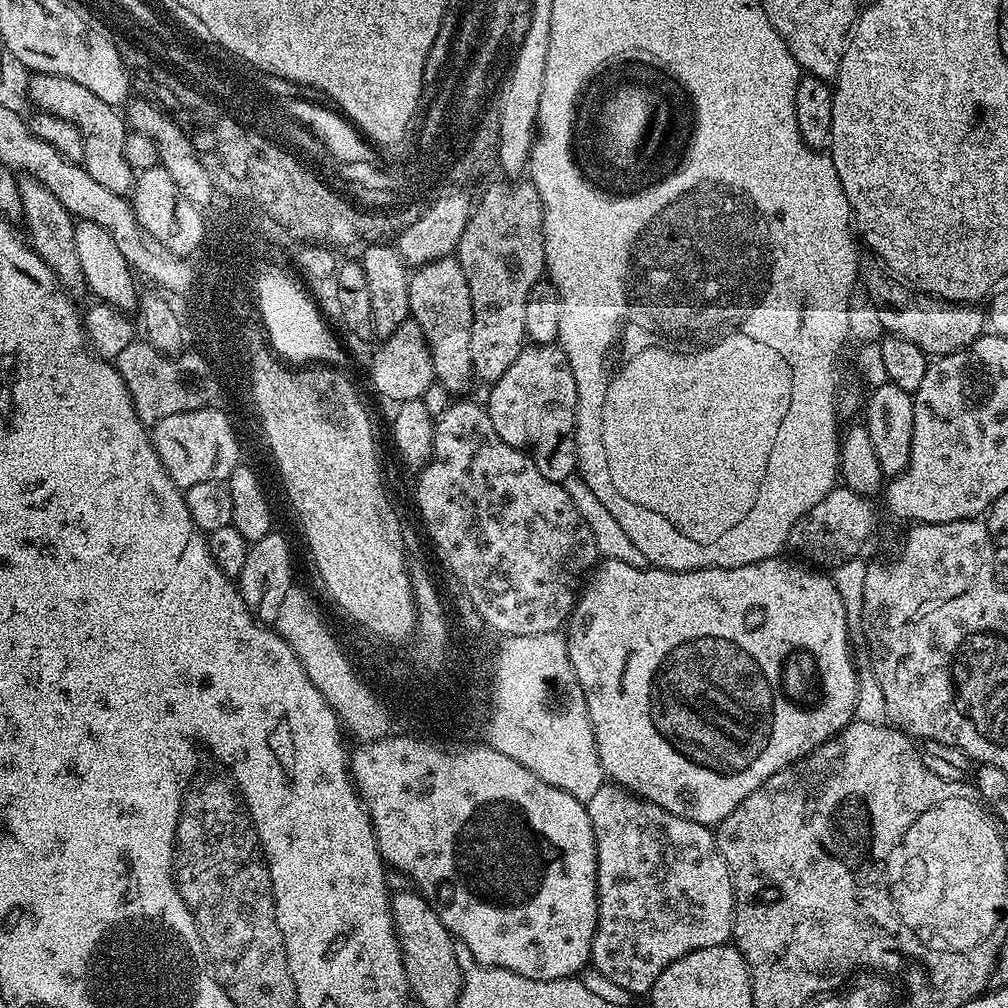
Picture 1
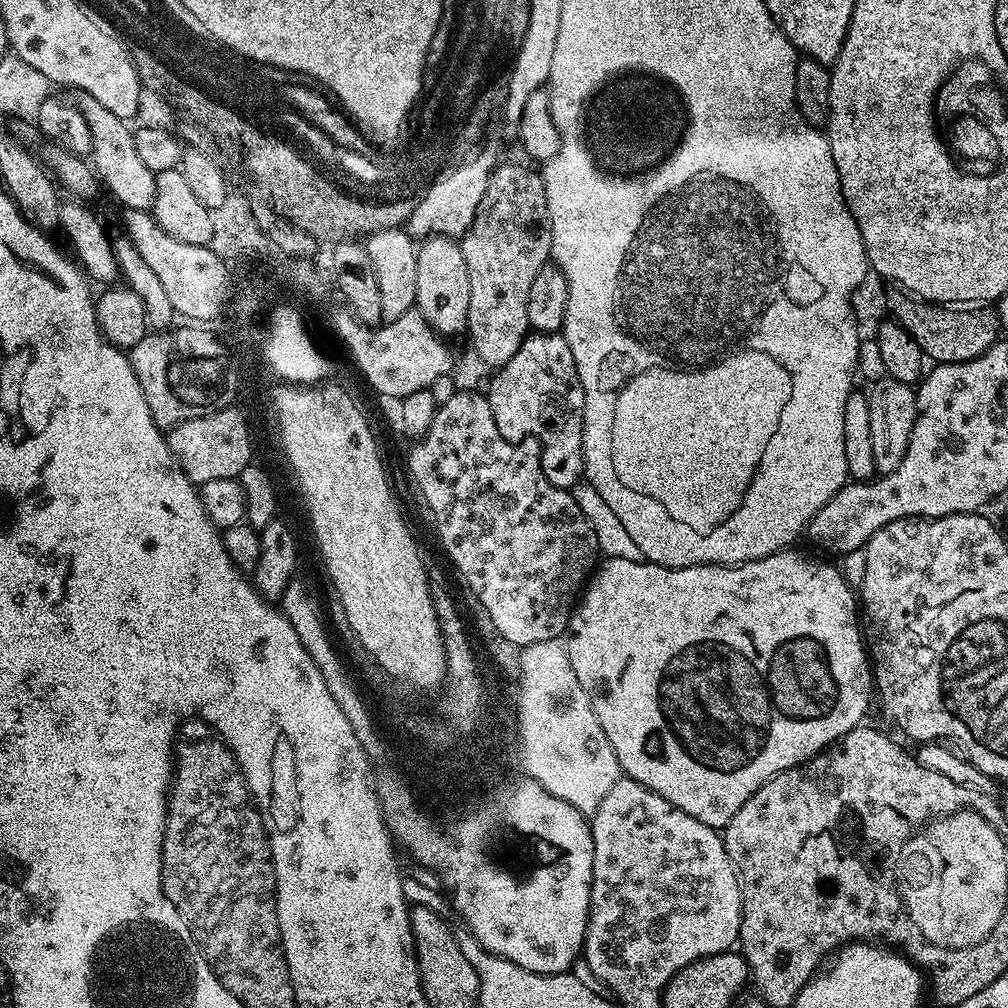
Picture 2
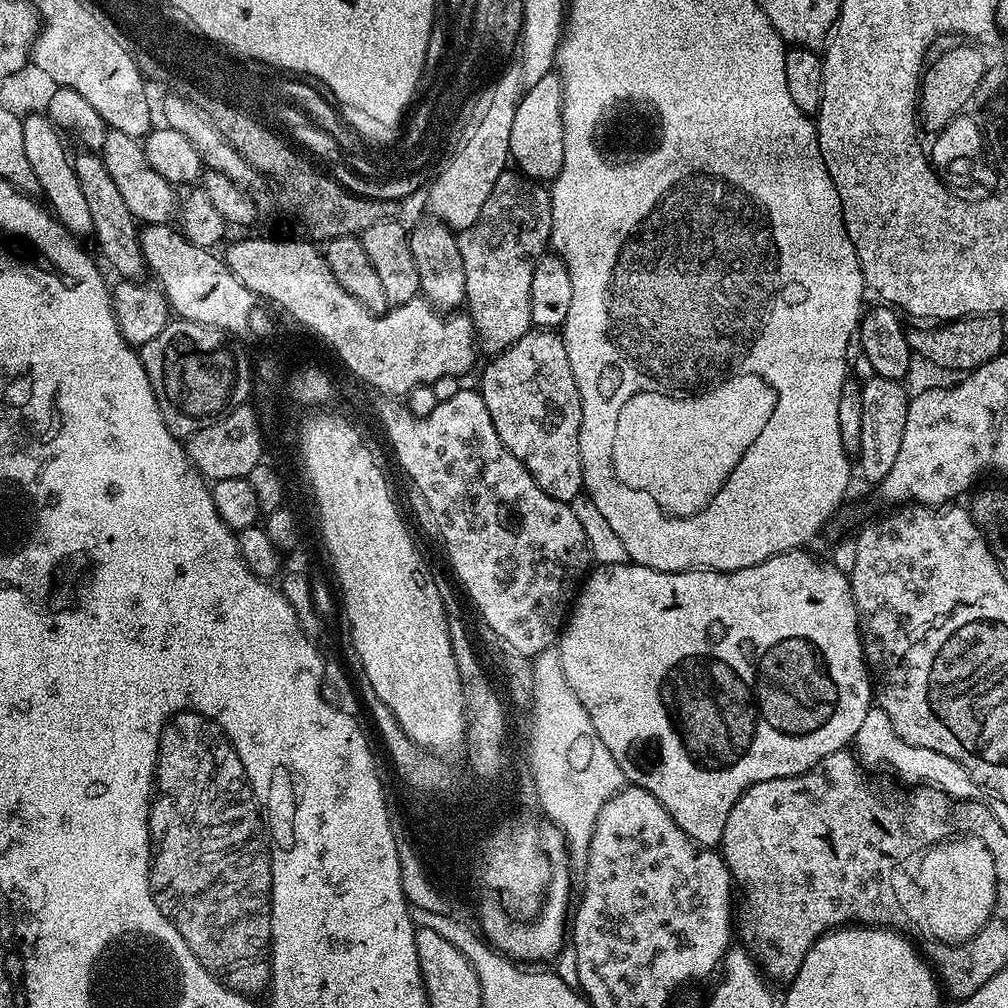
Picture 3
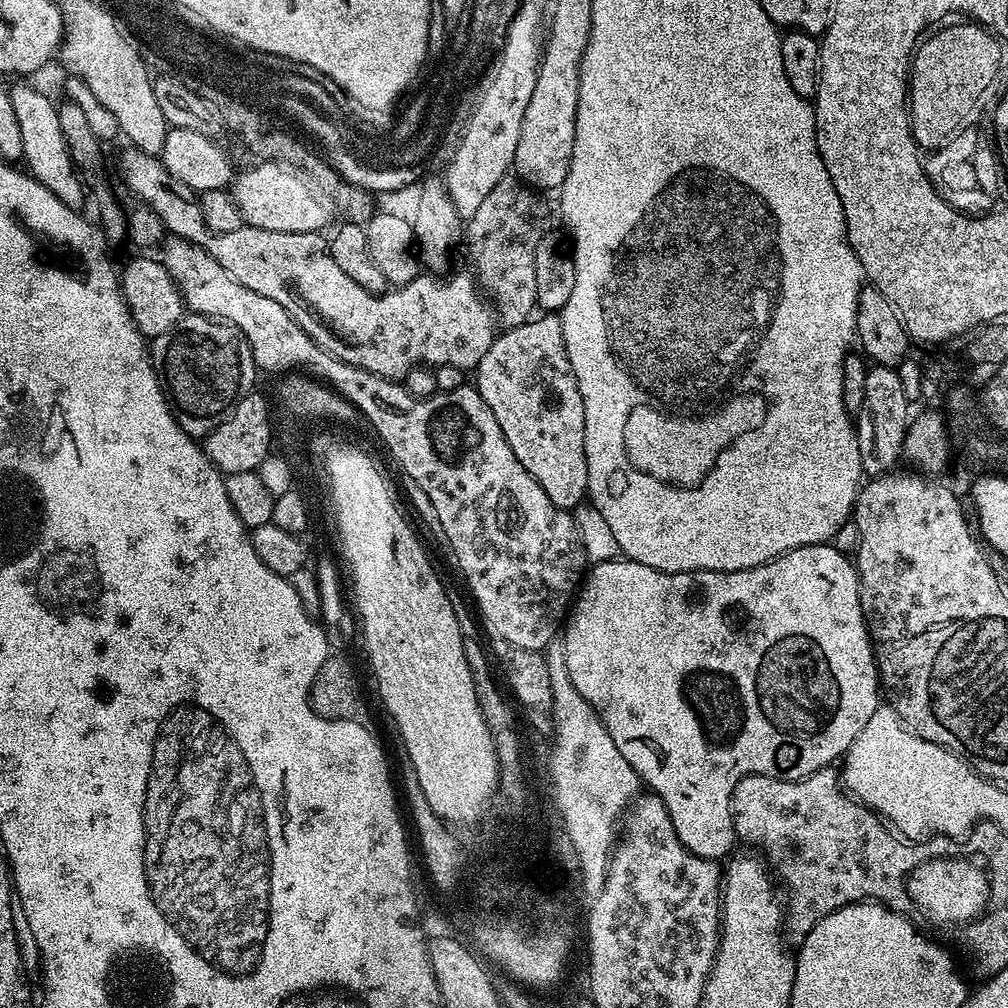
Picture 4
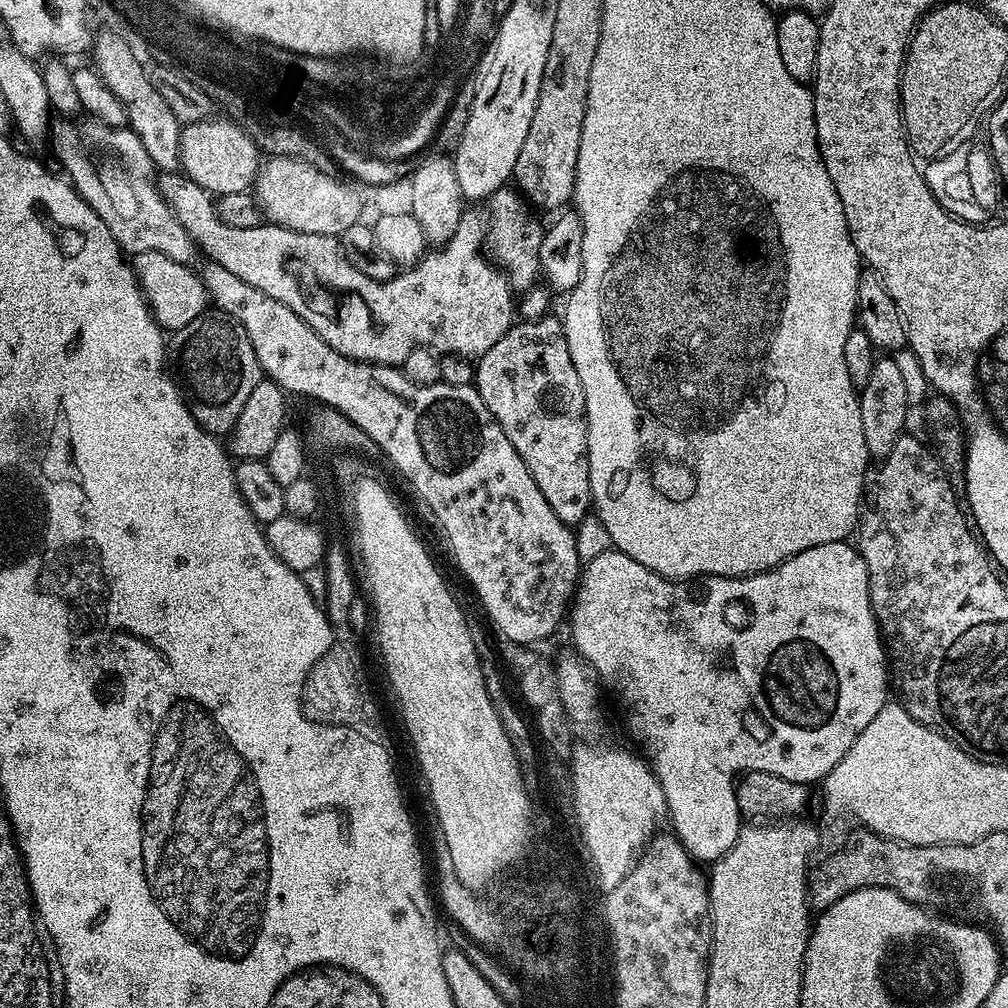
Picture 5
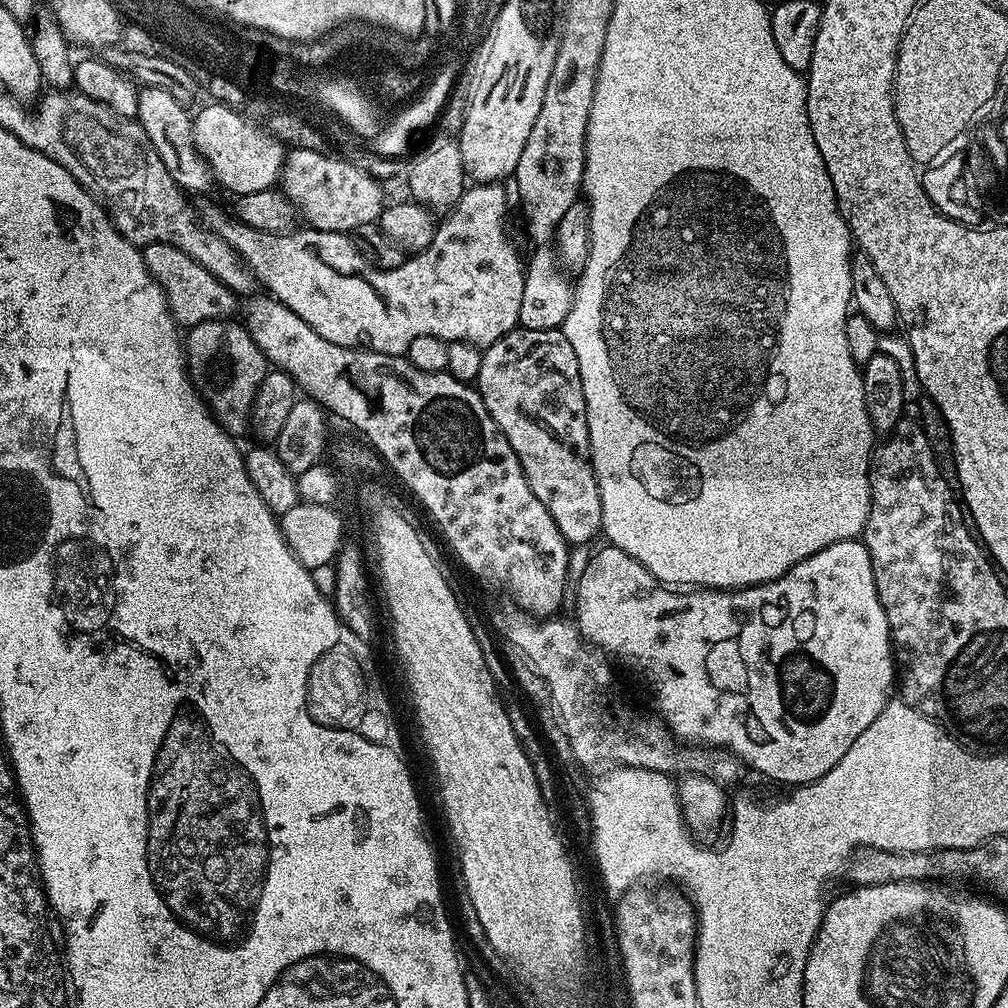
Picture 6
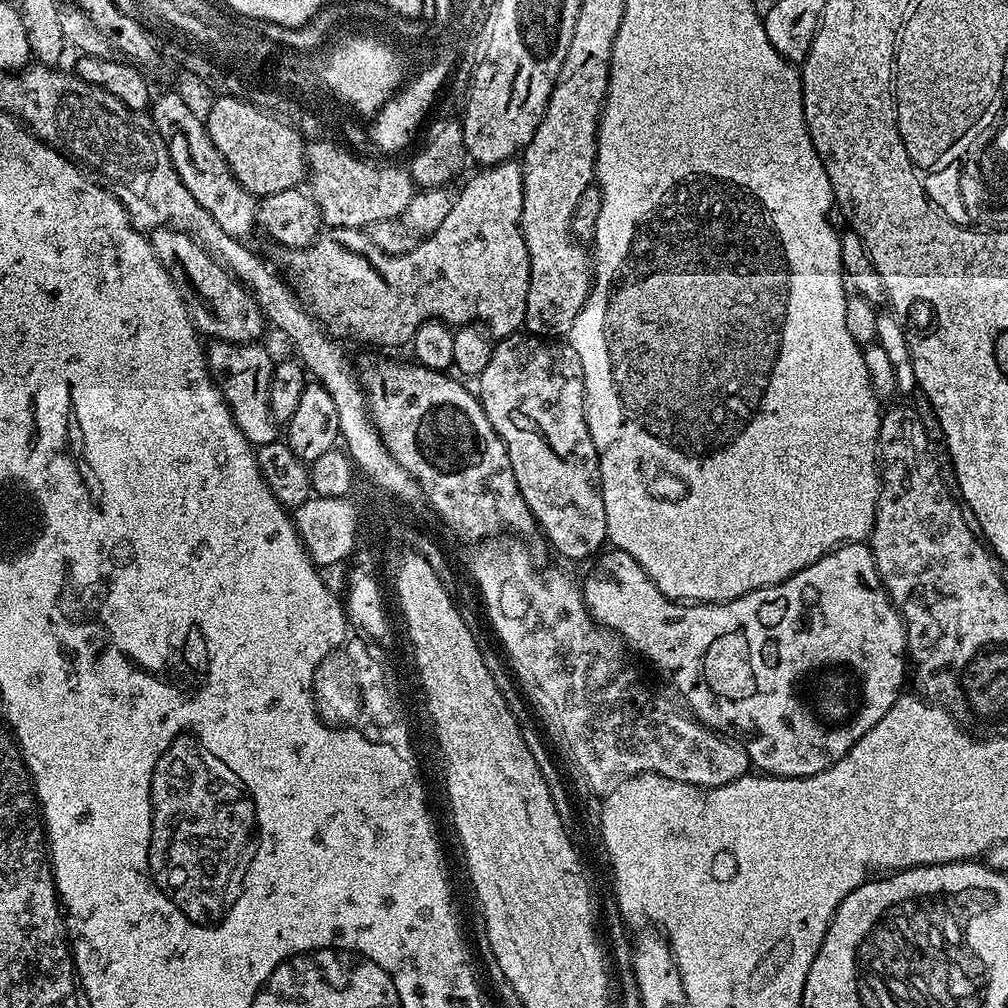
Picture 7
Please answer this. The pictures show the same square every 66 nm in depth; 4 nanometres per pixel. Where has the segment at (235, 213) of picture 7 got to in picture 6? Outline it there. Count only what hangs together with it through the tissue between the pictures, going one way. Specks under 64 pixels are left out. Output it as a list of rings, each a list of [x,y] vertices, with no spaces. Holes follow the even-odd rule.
[[[144,86],[140,88],[136,119],[146,130],[146,138],[150,138],[154,150],[158,150],[158,158],[162,158],[166,170],[170,170],[170,178],[174,178],[174,182],[179,188],[183,188],[185,193],[193,194],[192,192],[204,192],[208,187],[213,187],[214,177],[196,148],[192,133],[193,117],[190,112],[188,116],[184,108],[185,105],[166,89],[159,86]]]

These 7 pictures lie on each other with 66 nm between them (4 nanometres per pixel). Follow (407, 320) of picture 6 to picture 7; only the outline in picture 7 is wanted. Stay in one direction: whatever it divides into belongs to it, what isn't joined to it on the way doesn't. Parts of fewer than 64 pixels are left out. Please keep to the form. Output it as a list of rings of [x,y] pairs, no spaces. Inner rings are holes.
[[[510,159],[476,171],[480,172],[465,182],[460,193],[455,193],[442,226],[406,254],[391,256],[378,250],[363,228],[328,228],[305,248],[281,251],[280,260],[288,267],[286,280],[297,299],[333,337],[349,336],[384,348],[407,345],[418,326],[427,320],[443,320],[449,326],[477,324],[496,338],[519,333],[526,318],[526,294],[530,294],[530,258],[520,229],[522,170],[515,159]]]

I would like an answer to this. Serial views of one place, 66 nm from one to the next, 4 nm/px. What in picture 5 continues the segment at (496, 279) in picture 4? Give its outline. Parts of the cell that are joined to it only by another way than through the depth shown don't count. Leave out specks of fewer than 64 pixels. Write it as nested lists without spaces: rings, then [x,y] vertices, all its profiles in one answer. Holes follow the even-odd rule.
[[[513,187],[500,188],[488,198],[486,207],[489,212],[485,235],[487,251],[496,266],[508,277],[513,293],[523,294],[537,283],[539,277],[540,248],[545,227],[534,216],[535,211],[527,199]]]

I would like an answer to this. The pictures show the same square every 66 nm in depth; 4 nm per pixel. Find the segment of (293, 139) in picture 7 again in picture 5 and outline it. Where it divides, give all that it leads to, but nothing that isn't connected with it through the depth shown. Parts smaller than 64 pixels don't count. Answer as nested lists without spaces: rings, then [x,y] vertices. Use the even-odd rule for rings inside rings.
[[[207,118],[185,123],[180,129],[180,168],[183,175],[217,197],[249,191],[255,185],[256,173],[261,167],[261,149],[234,119]]]

